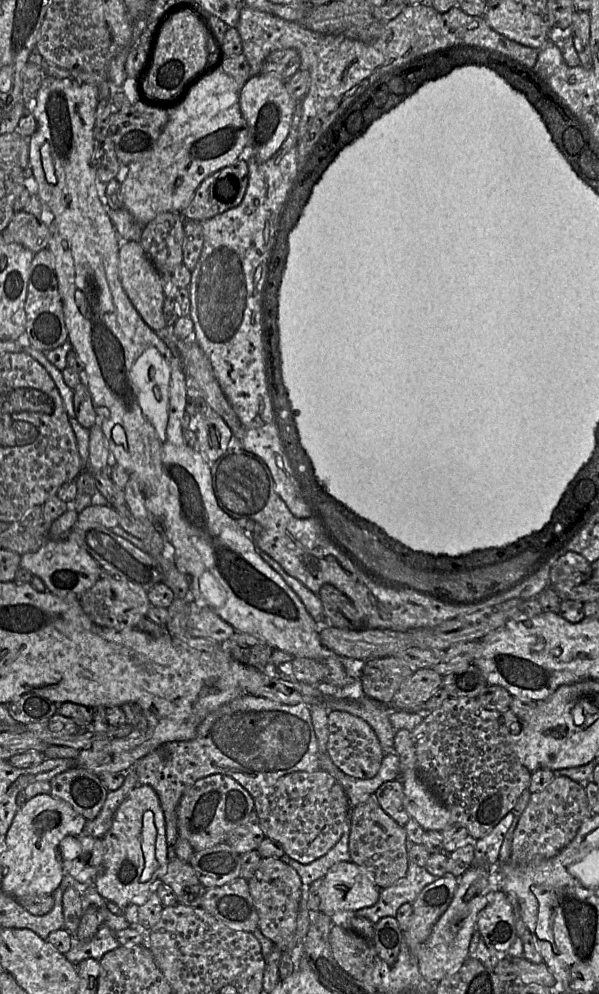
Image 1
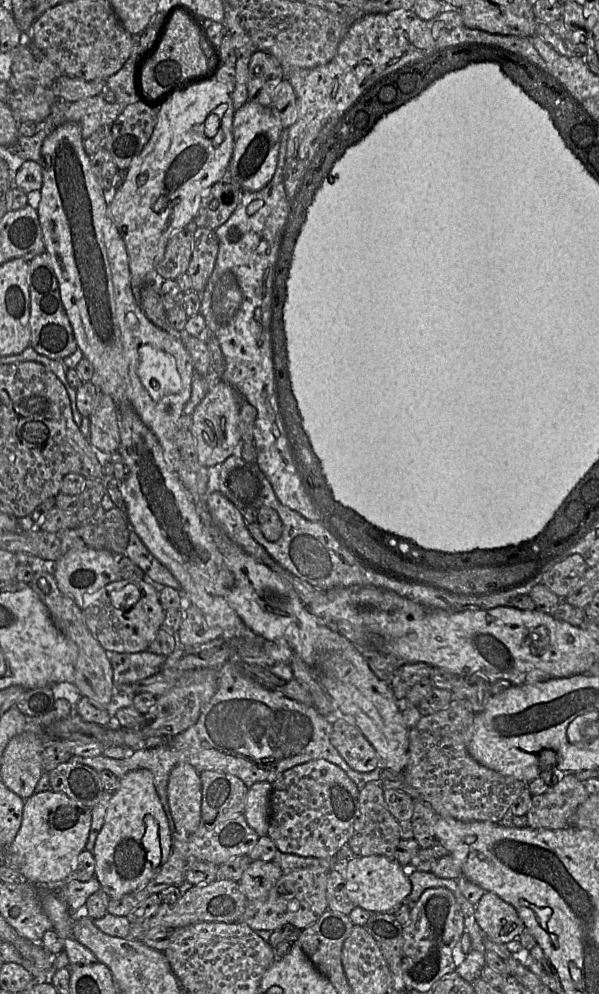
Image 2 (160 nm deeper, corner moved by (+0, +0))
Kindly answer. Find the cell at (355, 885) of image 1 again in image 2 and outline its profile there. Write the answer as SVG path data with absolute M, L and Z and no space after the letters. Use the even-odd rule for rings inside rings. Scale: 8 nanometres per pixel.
M380 855L350 859L345 867L345 879L347 895L355 907L371 912L395 914L412 889L408 870L395 859L388 859Z

